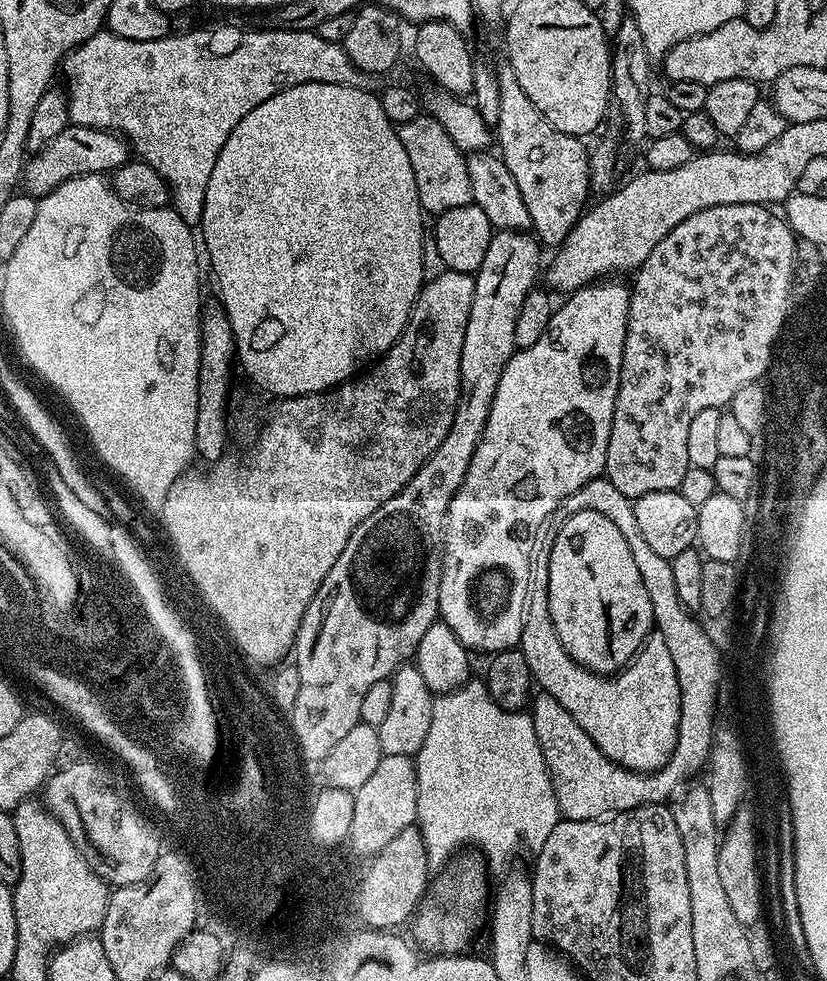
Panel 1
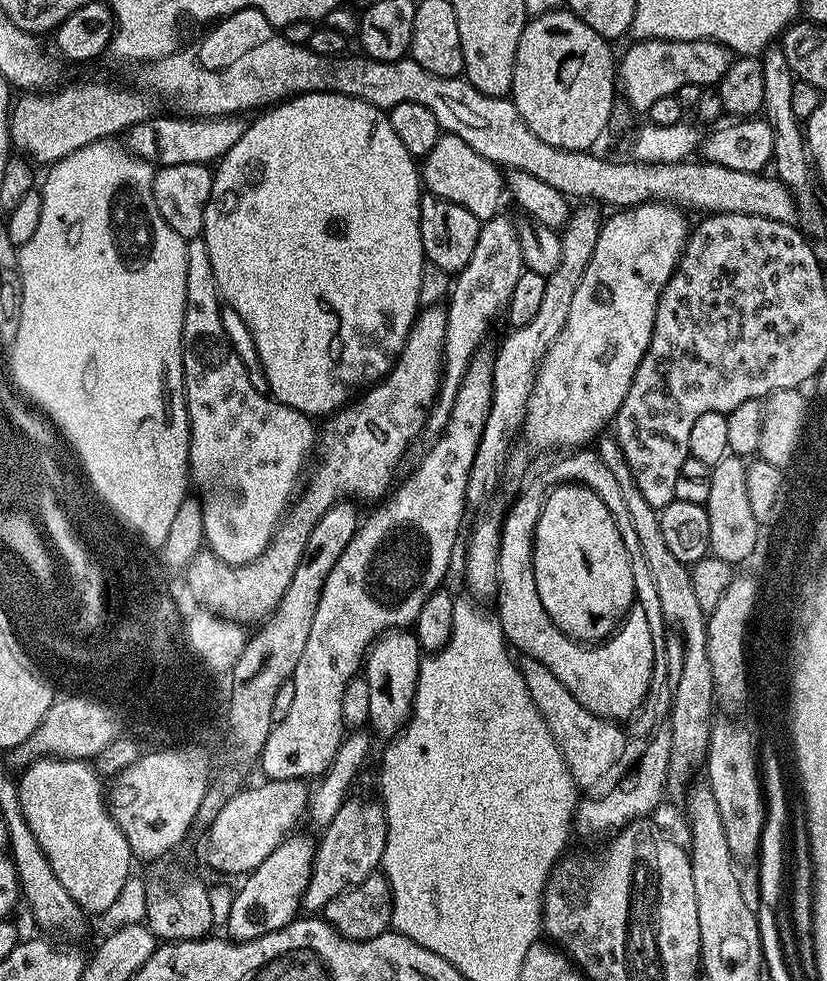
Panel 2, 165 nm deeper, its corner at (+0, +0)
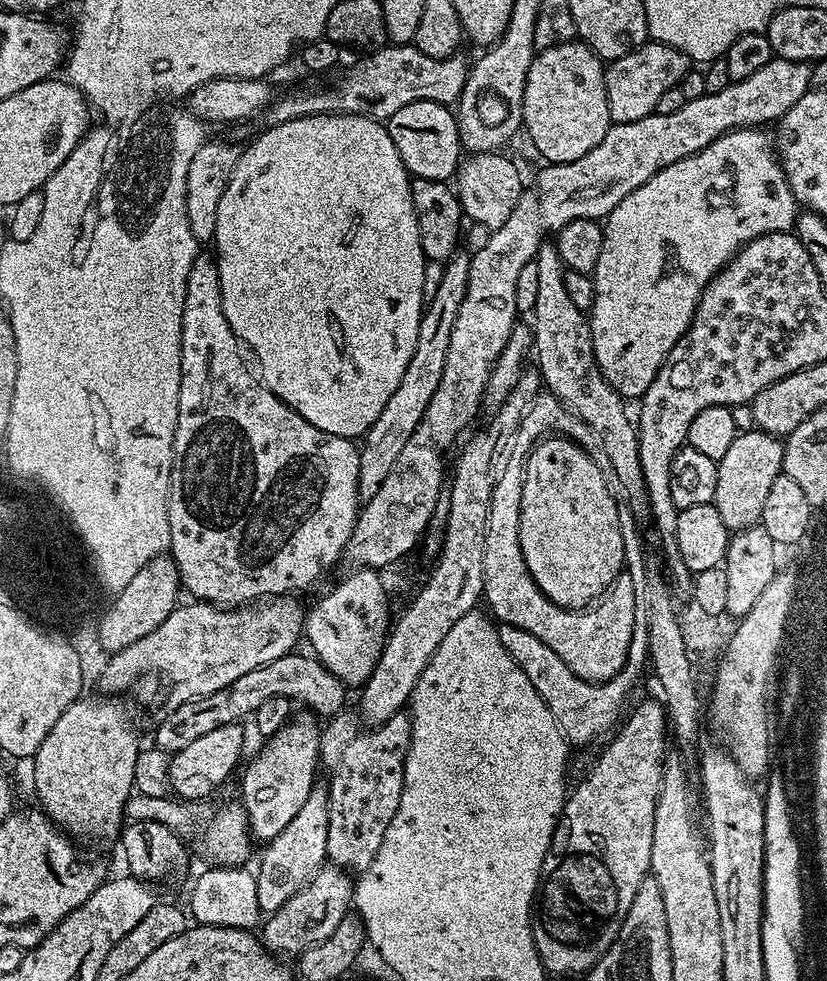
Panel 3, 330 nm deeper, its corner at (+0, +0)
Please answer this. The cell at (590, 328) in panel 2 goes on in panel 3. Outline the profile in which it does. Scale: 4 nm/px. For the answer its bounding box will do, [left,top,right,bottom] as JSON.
[588,126,798,398]

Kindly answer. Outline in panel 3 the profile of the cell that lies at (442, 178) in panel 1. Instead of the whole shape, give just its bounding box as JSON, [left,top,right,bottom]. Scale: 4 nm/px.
[454,151,522,230]

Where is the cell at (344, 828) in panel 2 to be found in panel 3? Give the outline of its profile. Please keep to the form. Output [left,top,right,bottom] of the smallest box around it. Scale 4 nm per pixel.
[262,866,354,957]

